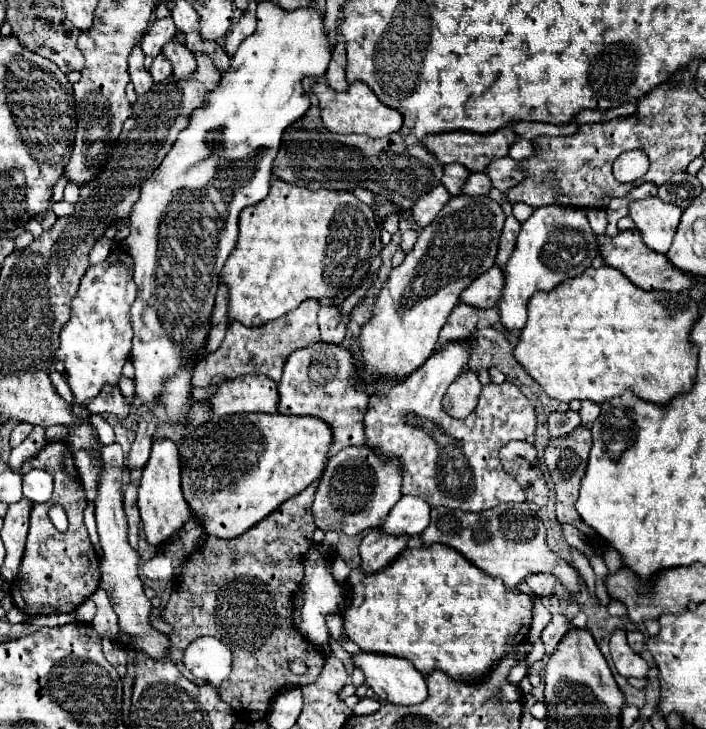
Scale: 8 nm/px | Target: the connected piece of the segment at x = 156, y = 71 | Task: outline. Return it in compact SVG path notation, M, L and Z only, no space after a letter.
M158 54L158 56L154 58L154 64L152 64L150 72L152 72L154 82L166 80L166 78L172 74L172 64L170 64L170 60L168 60L164 54Z

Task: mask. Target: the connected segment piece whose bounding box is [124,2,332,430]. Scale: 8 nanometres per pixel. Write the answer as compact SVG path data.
M262 2L258 4L256 10L256 18L258 18L258 26L254 30L252 36L248 36L240 48L236 50L236 54L232 56L230 62L230 70L222 74L222 80L218 82L218 86L214 90L210 90L206 94L206 102L204 106L196 108L190 114L190 122L188 126L178 134L178 140L174 142L172 150L166 154L166 158L162 160L162 164L154 170L154 174L144 182L144 186L140 188L140 198L138 202L132 206L132 214L130 214L130 236L124 240L124 250L134 258L134 282L138 286L138 296L130 308L130 322L132 322L132 330L134 330L134 342L132 342L132 354L130 360L136 368L136 376L134 376L134 386L136 386L136 398L142 404L152 404L152 402L162 402L168 414L168 422L172 426L172 430L188 430L188 428L200 428L202 424L206 424L212 418L210 412L210 402L208 400L194 400L192 398L192 374L194 368L204 360L204 352L206 352L206 336L210 332L210 316L214 310L214 300L216 300L216 290L220 284L220 272L226 264L226 258L230 256L234 244L236 244L236 236L238 236L238 216L246 206L258 204L260 200L264 200L270 192L270 180L272 180L272 162L278 154L280 148L280 140L284 130L298 118L302 118L306 114L306 110L310 108L310 100L304 94L302 88L302 78L304 76L324 76L326 68L328 68L328 60L330 60L330 44L326 40L326 30L322 24L322 14L316 8L298 8L292 12L286 12L282 8L276 8L270 2Z

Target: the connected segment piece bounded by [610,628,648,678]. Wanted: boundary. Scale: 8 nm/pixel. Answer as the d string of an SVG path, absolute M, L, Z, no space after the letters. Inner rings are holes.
M616 630L610 638L610 654L612 654L612 660L614 660L614 666L616 670L630 678L630 676L636 676L636 678L644 678L648 674L648 662L636 654L628 642L626 642L626 630Z

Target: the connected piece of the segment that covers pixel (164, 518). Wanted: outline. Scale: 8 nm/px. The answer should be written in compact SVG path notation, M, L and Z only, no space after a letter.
M168 438L154 440L150 460L144 466L140 488L138 488L138 508L140 508L146 540L154 546L174 536L190 516L190 506L186 506L186 498L182 494L182 466L180 466L180 452L176 442Z

